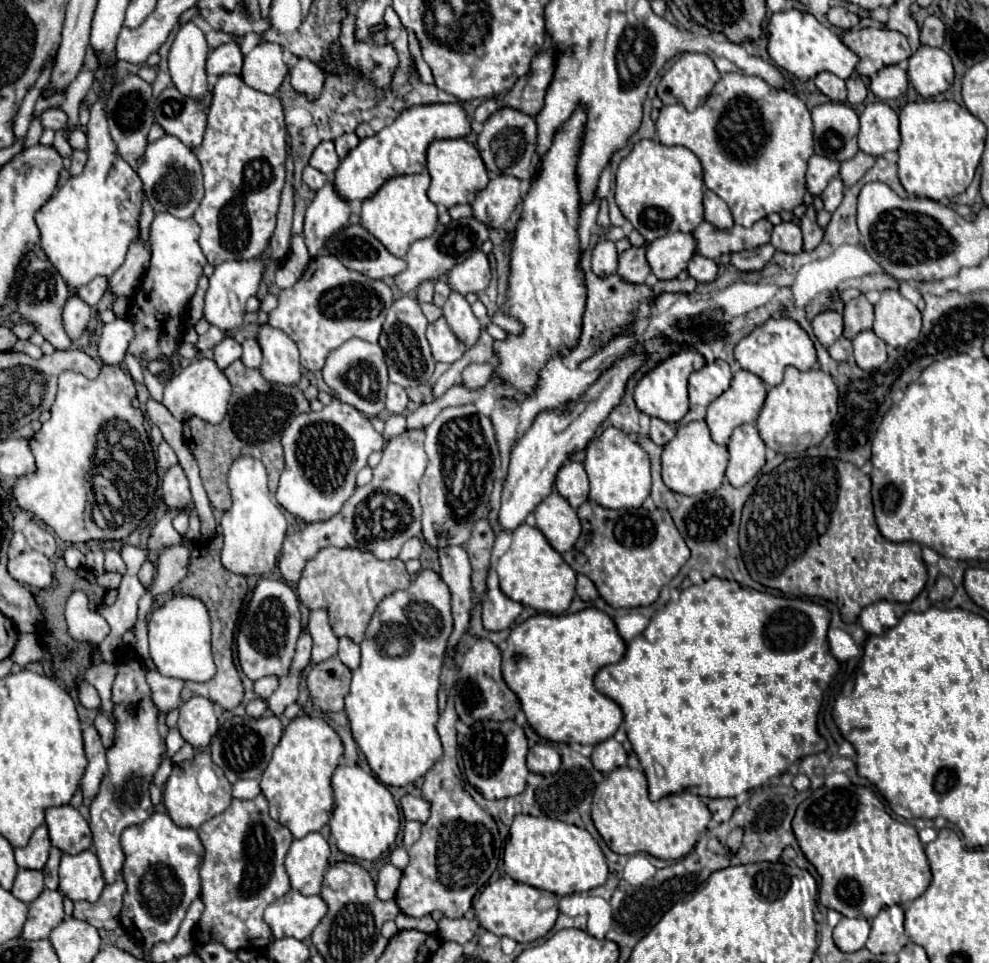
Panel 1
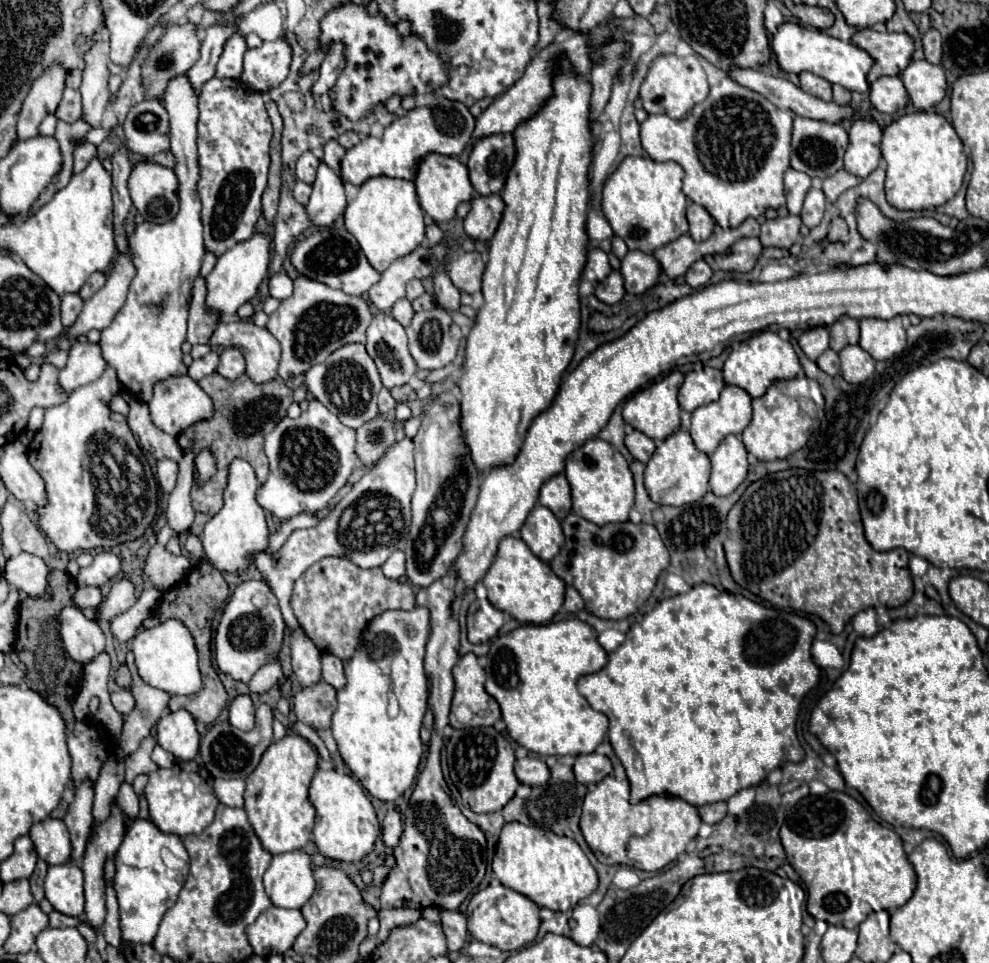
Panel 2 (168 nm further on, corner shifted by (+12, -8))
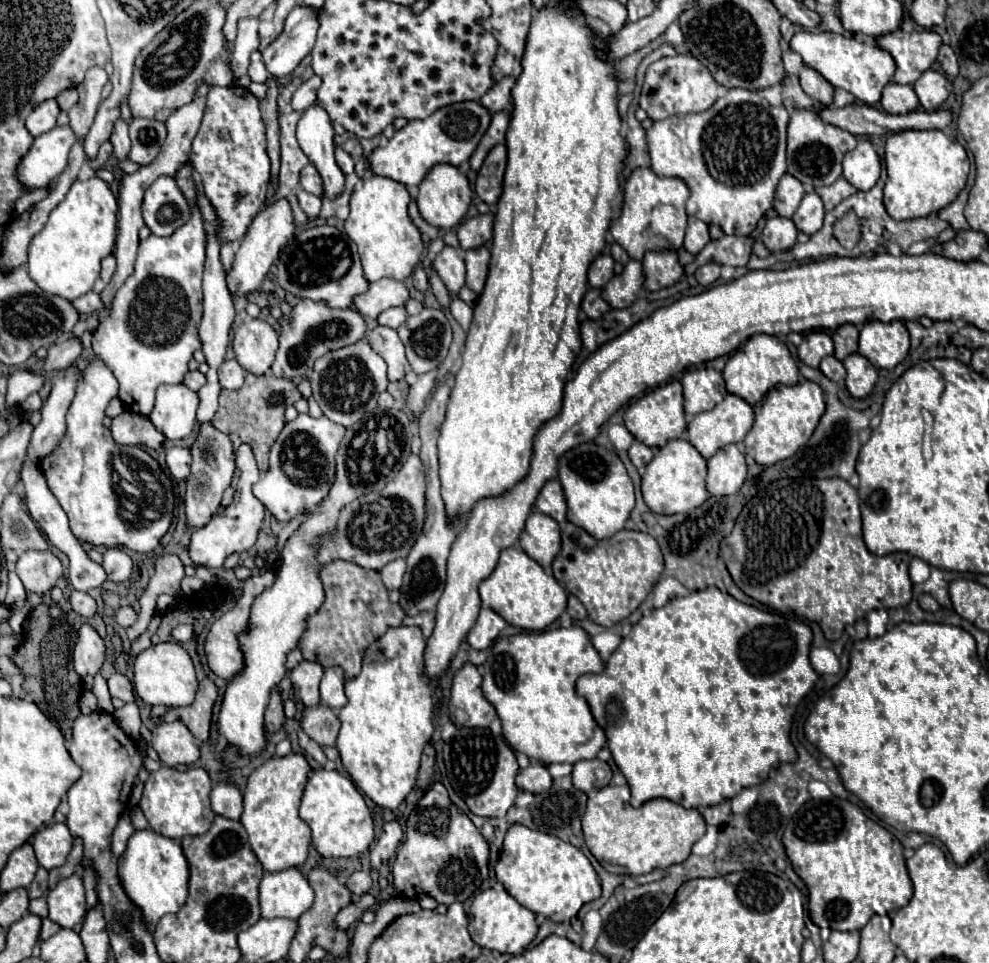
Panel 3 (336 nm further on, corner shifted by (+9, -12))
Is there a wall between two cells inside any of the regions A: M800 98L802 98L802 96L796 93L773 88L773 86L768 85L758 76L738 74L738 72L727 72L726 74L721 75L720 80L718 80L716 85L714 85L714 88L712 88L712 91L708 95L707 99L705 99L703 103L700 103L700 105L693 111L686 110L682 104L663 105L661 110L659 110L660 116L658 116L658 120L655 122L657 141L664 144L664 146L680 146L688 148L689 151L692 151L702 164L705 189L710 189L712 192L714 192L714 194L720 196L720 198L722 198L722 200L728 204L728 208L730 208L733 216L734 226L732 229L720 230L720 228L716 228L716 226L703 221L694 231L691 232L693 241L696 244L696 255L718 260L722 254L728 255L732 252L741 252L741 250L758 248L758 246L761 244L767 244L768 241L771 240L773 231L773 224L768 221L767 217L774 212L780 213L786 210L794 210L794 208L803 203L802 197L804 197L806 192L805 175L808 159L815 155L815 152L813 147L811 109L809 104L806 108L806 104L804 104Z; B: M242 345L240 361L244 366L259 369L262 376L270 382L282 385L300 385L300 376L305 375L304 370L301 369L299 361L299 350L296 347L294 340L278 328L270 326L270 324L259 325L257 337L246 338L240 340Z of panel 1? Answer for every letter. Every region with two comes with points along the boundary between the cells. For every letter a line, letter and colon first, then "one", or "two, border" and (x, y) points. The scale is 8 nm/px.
A: two, border (766, 218), (758, 219), (749, 227), (738, 224), (734, 225)
B: two, border (257, 337), (262, 356), (259, 368)

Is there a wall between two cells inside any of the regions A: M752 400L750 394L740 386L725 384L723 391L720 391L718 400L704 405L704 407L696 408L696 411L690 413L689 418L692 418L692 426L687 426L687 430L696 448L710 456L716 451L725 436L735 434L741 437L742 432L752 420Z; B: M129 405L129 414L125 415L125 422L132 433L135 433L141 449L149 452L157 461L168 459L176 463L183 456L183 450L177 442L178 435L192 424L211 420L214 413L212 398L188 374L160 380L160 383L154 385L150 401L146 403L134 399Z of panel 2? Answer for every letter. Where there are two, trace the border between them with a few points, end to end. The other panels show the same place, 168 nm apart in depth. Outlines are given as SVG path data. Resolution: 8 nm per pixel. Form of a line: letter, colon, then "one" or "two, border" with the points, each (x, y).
A: one
B: two, border (147, 403), (151, 421), (169, 435), (176, 437)

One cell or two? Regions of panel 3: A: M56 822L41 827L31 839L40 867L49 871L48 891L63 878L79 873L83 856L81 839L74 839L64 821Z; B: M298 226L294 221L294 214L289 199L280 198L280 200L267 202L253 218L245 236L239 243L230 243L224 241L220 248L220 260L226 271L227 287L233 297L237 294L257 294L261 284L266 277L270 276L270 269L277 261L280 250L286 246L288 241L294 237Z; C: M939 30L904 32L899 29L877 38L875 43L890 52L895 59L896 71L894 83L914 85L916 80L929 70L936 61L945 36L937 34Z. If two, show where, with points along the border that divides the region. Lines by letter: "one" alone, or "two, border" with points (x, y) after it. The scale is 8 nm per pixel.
A: two, border (74, 839), (72, 848), (66, 855), (65, 861), (49, 871)
B: two, border (237, 244), (230, 270), (226, 273)
C: one

